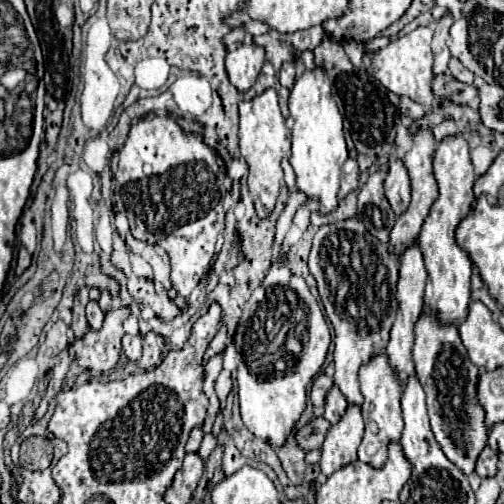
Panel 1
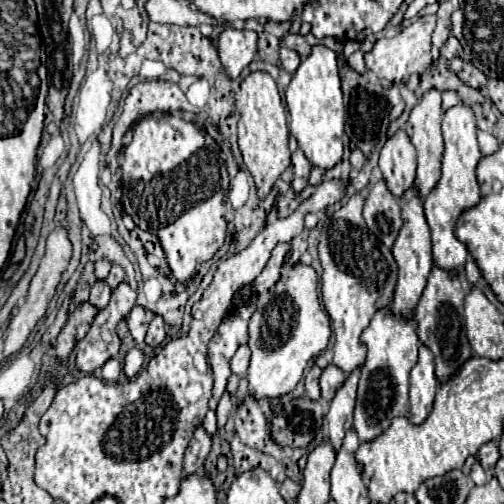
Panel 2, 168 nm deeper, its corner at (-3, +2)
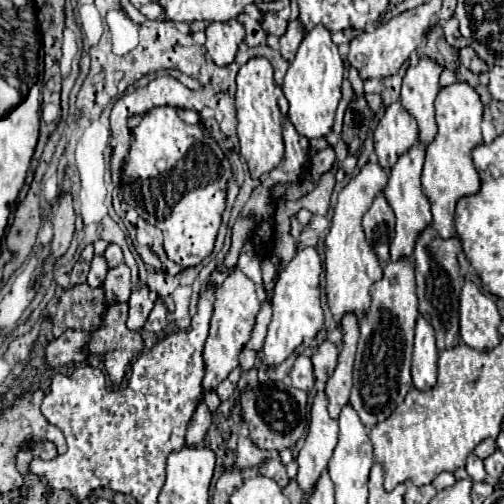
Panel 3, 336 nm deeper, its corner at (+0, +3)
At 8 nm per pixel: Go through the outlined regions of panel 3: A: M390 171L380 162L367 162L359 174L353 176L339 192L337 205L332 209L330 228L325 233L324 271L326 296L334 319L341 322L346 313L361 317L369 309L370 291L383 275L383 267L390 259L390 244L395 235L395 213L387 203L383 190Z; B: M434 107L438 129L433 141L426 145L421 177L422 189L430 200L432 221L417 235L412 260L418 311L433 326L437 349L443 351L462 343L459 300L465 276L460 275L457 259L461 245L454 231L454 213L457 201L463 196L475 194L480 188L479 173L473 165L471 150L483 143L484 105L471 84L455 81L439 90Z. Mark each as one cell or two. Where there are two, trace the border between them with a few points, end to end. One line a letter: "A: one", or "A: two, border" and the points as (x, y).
A: two, border (381, 194), (372, 200), (362, 215), (361, 227), (368, 245), (383, 266)
B: two, border (431, 221), (432, 226), (442, 237), (446, 238), (454, 235)

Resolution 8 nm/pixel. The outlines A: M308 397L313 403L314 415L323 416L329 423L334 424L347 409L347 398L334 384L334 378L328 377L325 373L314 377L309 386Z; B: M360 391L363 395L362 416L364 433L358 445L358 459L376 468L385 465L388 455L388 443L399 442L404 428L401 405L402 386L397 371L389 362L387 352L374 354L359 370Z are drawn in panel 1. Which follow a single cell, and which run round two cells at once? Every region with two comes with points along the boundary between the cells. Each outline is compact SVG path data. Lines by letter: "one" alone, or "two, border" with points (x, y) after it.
A: two, border (333, 383), (325, 393), (321, 414)
B: one

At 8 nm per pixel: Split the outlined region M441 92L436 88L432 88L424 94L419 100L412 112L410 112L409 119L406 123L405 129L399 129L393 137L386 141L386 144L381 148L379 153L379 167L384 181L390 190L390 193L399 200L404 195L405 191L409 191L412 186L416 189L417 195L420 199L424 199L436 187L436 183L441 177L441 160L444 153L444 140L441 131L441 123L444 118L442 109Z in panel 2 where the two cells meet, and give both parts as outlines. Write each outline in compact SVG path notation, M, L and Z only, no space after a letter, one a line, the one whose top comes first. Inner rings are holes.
M436 88L426 92L412 108L405 126L405 131L416 151L417 172L413 187L420 199L426 198L432 192L441 177L441 160L444 153L444 140L441 131L441 123L444 118L442 101L441 92L438 92Z
M405 129L386 141L379 153L379 167L390 193L399 200L414 184L417 156Z

